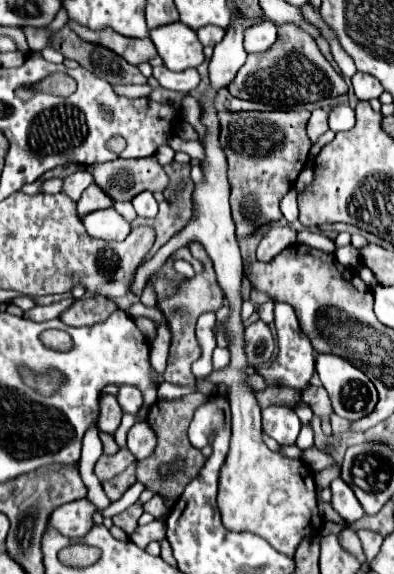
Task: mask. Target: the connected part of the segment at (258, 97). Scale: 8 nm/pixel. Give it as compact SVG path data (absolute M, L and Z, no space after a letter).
M279 26L277 42L267 52L249 54L247 62L237 72L235 80L227 90L241 100L253 100L261 104L271 104L273 108L289 108L303 102L317 102L323 98L333 98L347 94L347 84L341 74L319 52L317 44L309 34L297 26Z

